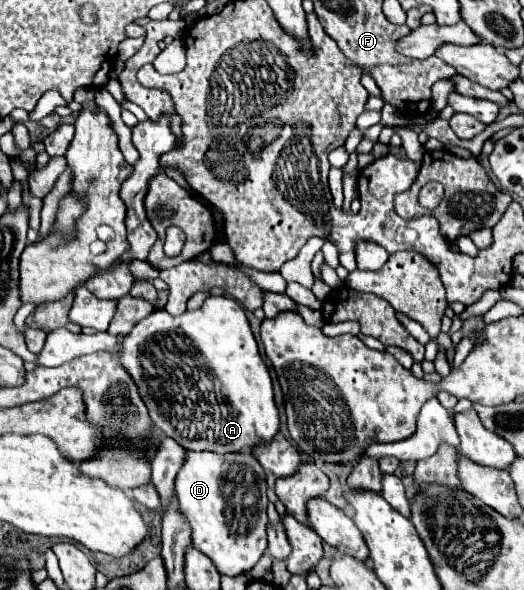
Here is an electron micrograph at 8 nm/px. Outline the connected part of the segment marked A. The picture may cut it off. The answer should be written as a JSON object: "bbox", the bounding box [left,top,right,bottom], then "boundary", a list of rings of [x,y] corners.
{"bbox":[36,297,280,455],"boundary":[[[208,297],[200,309],[185,311],[179,316],[172,316],[164,309],[152,311],[148,317],[138,321],[120,343],[110,333],[72,335],[68,329],[56,329],[48,335],[36,365],[58,367],[96,351],[108,351],[120,359],[122,367],[138,385],[154,427],[164,435],[172,435],[172,439],[188,451],[212,451],[220,455],[252,451],[256,445],[272,441],[272,437],[280,431],[280,411],[274,403],[268,367],[258,353],[244,309],[230,297]]]}

